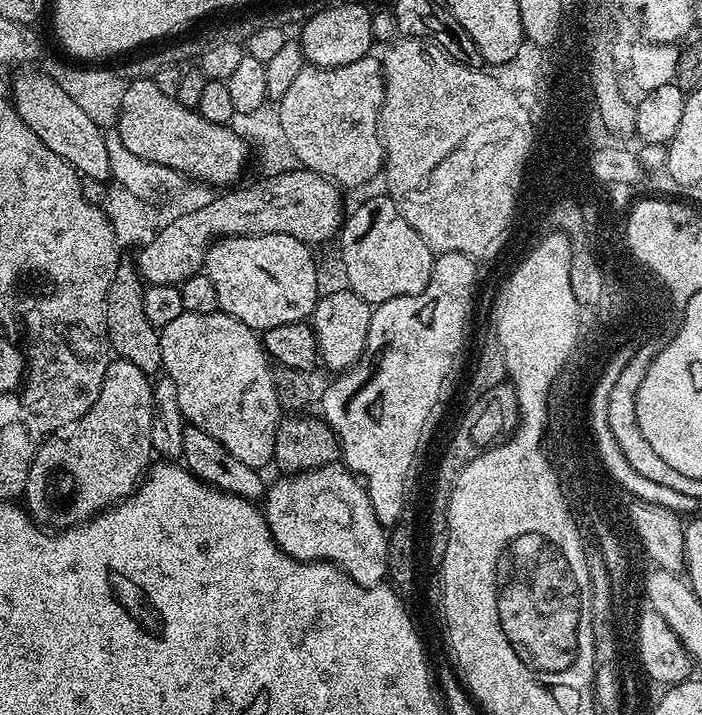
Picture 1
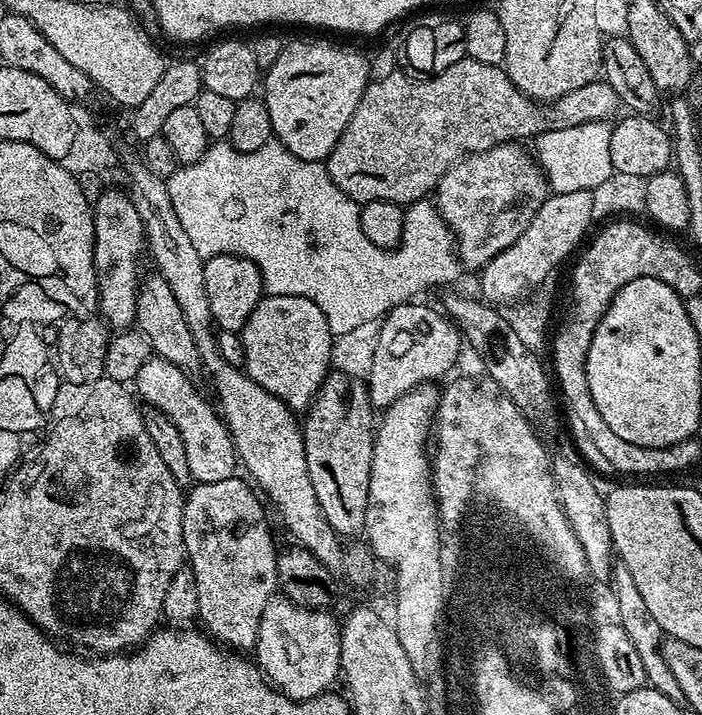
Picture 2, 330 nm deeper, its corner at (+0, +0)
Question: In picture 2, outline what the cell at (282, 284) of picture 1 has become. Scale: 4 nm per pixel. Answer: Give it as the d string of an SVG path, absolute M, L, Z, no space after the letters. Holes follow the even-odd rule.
M265 295L256 304L239 338L244 347L244 368L252 364L250 379L278 397L293 413L313 407L312 395L325 387L328 370L333 367L334 341L326 314L314 302L301 296Z

